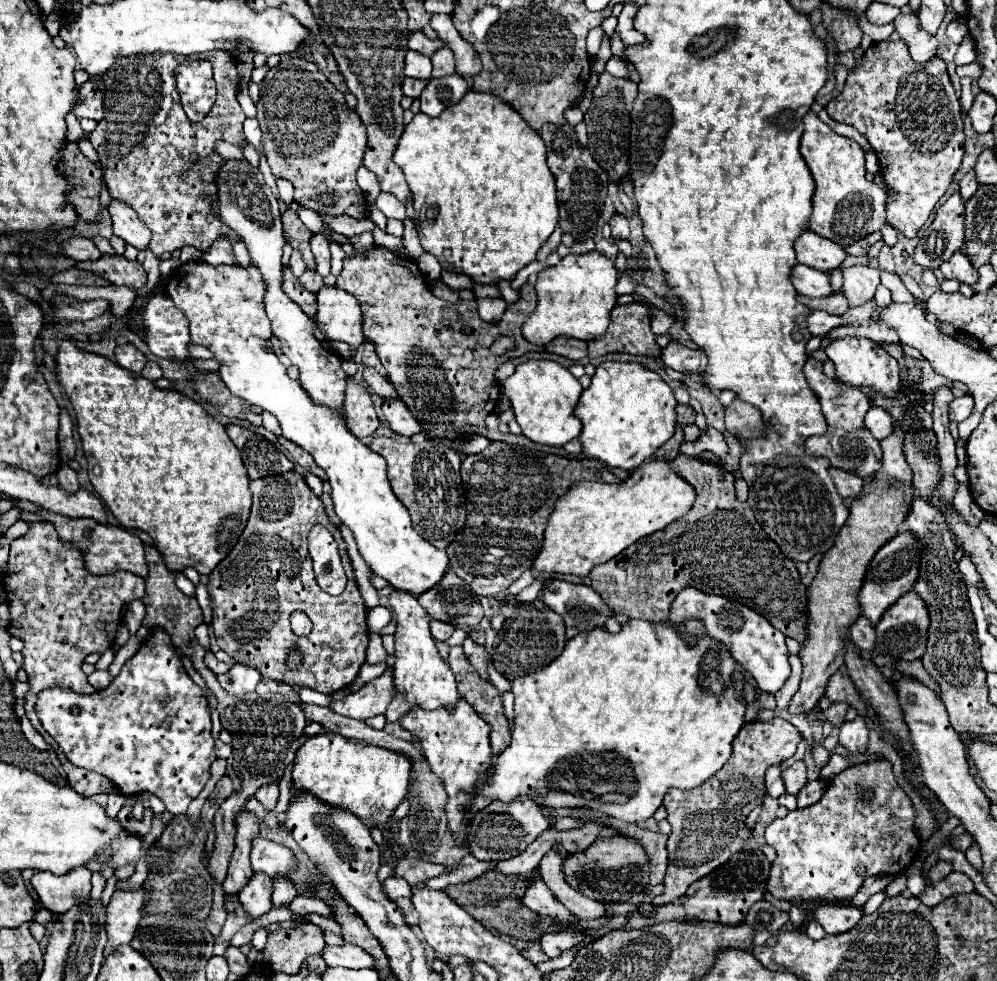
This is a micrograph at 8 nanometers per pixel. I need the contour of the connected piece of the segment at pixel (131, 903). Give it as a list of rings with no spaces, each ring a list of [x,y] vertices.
[[[143,888],[133,892],[115,892],[105,914],[107,946],[103,956],[109,956],[119,944],[131,944],[141,920],[141,908],[147,902]]]

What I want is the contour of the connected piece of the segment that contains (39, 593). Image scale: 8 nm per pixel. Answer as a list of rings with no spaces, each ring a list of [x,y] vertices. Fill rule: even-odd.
[[[33,522],[33,524],[31,524],[31,528],[29,528],[29,532],[27,532],[25,536],[15,538],[15,540],[11,542],[9,566],[7,566],[5,574],[3,574],[3,590],[5,590],[5,594],[7,594],[9,612],[11,612],[11,624],[9,624],[9,628],[7,628],[7,630],[9,630],[13,636],[17,636],[17,638],[21,638],[21,640],[25,642],[25,648],[23,648],[23,656],[25,656],[23,670],[27,672],[28,682],[31,684],[31,689],[27,696],[25,696],[25,715],[29,718],[29,720],[31,720],[33,727],[43,736],[47,744],[49,744],[53,750],[57,752],[57,756],[59,756],[59,760],[61,760],[61,764],[63,764],[63,768],[65,768],[65,772],[67,772],[67,782],[69,782],[69,786],[71,786],[75,792],[81,792],[81,794],[85,794],[85,796],[103,794],[103,792],[105,792],[105,794],[113,792],[113,790],[115,790],[115,784],[113,784],[111,780],[105,780],[103,776],[99,776],[99,774],[95,774],[95,772],[89,772],[89,770],[85,770],[85,768],[73,766],[73,764],[67,760],[67,756],[63,754],[63,750],[61,750],[59,744],[57,744],[42,727],[35,711],[35,702],[37,702],[39,692],[55,686],[67,688],[82,695],[88,695],[95,692],[95,689],[91,686],[91,684],[89,684],[89,682],[87,682],[87,676],[85,676],[85,674],[83,674],[83,670],[81,670],[83,658],[85,658],[87,654],[93,654],[93,652],[103,652],[105,648],[111,648],[111,646],[113,646],[115,636],[117,636],[117,628],[119,628],[119,620],[121,620],[121,616],[123,616],[125,606],[127,606],[129,602],[133,602],[133,600],[141,600],[141,598],[143,598],[143,592],[145,592],[145,588],[143,588],[143,578],[141,578],[141,576],[135,576],[135,574],[131,574],[131,572],[125,572],[125,570],[119,570],[119,572],[113,572],[113,574],[91,574],[91,572],[87,572],[87,568],[85,568],[85,560],[83,560],[83,552],[81,552],[81,550],[79,550],[73,542],[65,542],[65,540],[61,540],[61,538],[59,538],[59,534],[57,534],[57,528],[55,528],[51,522]]]

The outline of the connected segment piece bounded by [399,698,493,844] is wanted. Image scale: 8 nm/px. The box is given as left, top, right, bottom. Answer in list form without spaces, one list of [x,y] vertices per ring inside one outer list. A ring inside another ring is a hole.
[[[457,700],[453,708],[435,708],[435,710],[421,710],[421,708],[411,708],[399,724],[407,728],[411,734],[419,736],[423,744],[425,758],[431,766],[431,770],[443,780],[445,792],[449,796],[447,802],[447,820],[449,820],[449,830],[457,838],[459,844],[465,844],[465,816],[463,808],[457,804],[457,792],[459,790],[471,790],[475,786],[475,780],[481,776],[481,770],[487,768],[493,760],[493,750],[489,742],[491,726],[467,704],[467,700]]]

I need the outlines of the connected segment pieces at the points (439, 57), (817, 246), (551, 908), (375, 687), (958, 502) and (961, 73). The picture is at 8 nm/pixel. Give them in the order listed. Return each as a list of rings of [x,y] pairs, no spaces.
[[[447,46],[439,48],[431,56],[431,62],[433,62],[433,78],[449,76],[449,74],[455,72],[455,58],[453,58],[453,52]]]
[[[811,230],[801,232],[801,236],[795,242],[795,252],[797,252],[799,264],[811,266],[811,268],[827,272],[827,274],[833,272],[835,268],[839,268],[847,256],[839,244],[825,240]]]
[[[535,872],[529,876],[529,886],[525,888],[525,894],[519,898],[523,906],[537,914],[555,916],[555,924],[571,924],[575,916],[555,898],[555,894],[547,888],[541,874]]]
[[[387,668],[381,676],[361,686],[361,690],[351,692],[341,702],[331,702],[331,710],[339,712],[347,718],[365,720],[375,714],[385,714],[391,700],[397,696],[397,688],[393,684],[393,668]]]
[[[963,484],[963,488],[959,488],[959,494],[961,494],[961,496],[955,496],[955,510],[957,510],[957,514],[963,516],[963,520],[967,522],[969,528],[977,528],[977,526],[979,526],[979,520],[977,520],[977,518],[973,516],[973,512],[971,512],[971,502],[973,502],[973,498],[971,498],[969,486]]]
[[[973,62],[973,64],[965,64],[965,66],[957,66],[957,76],[959,78],[971,78],[971,80],[977,80],[979,78],[979,74],[981,74],[981,66],[977,64],[977,62]]]

